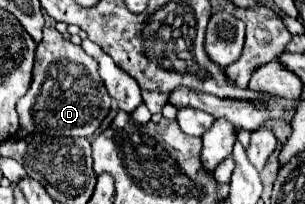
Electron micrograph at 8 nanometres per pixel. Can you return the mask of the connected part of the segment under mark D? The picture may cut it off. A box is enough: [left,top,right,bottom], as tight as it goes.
[16,28,112,138]

